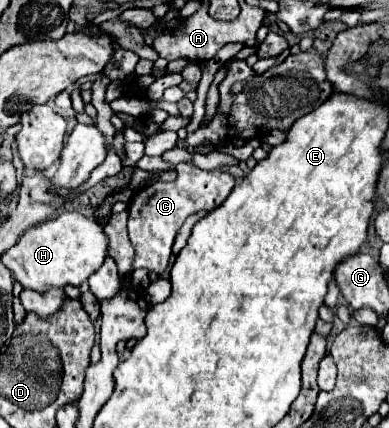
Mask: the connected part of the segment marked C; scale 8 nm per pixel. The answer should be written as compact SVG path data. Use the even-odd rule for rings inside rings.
M179 163L175 171L177 179L173 183L157 181L153 185L141 187L127 205L129 239L135 247L135 261L133 261L135 269L145 267L149 271L155 271L157 275L163 275L171 259L171 247L175 235L183 225L183 221L197 211L213 211L215 207L219 207L235 185L235 179L229 173L223 173L221 169L201 171L197 167L189 167L187 163Z

